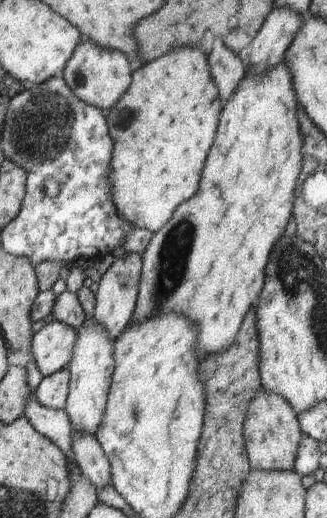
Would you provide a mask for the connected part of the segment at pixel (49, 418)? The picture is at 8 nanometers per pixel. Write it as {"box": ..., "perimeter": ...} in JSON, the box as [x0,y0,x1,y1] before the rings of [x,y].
{"box":[23,394,78,468],"perimeter":[[[32,394],[26,401],[23,415],[30,421],[34,430],[57,444],[67,460],[75,465],[74,468],[78,467],[71,447],[73,426],[64,409],[53,409],[44,406]]]}

